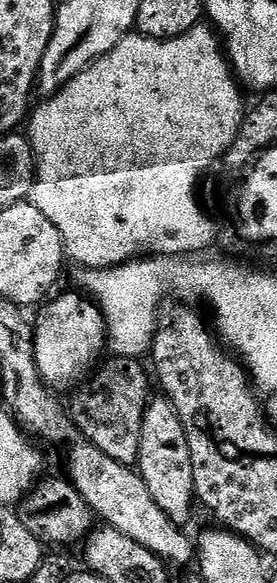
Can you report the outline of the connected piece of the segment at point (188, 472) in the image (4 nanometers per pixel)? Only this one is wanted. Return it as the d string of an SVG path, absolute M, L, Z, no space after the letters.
M159 397L160 399L153 398L149 402L148 409L144 414L144 420L142 421L142 441L140 442L140 458L138 460L138 470L140 476L146 481L146 489L150 489L150 497L154 497L155 503L158 505L158 509L162 509L162 513L166 513L166 517L170 517L170 521L184 525L186 521L192 515L192 503L194 507L194 500L196 499L196 486L194 485L194 465L190 461L190 445L186 441L186 429L182 429L182 421L178 417L178 413L174 409L174 405L168 400L167 397Z

